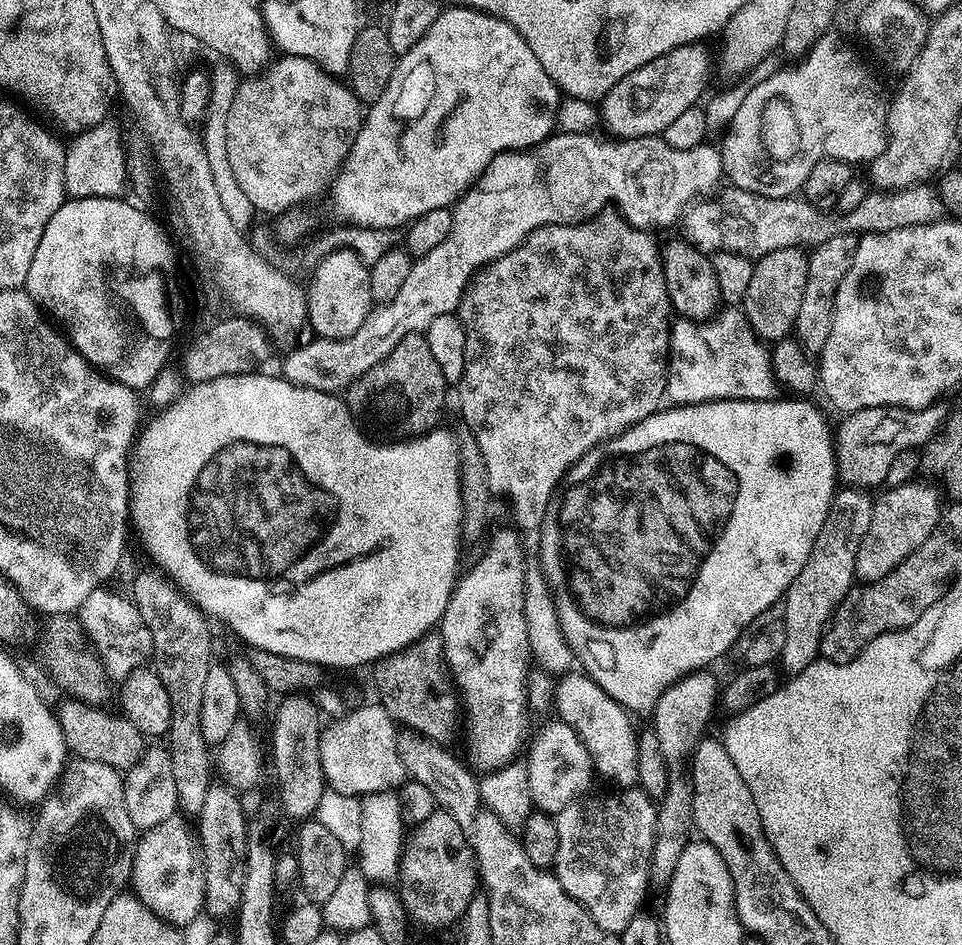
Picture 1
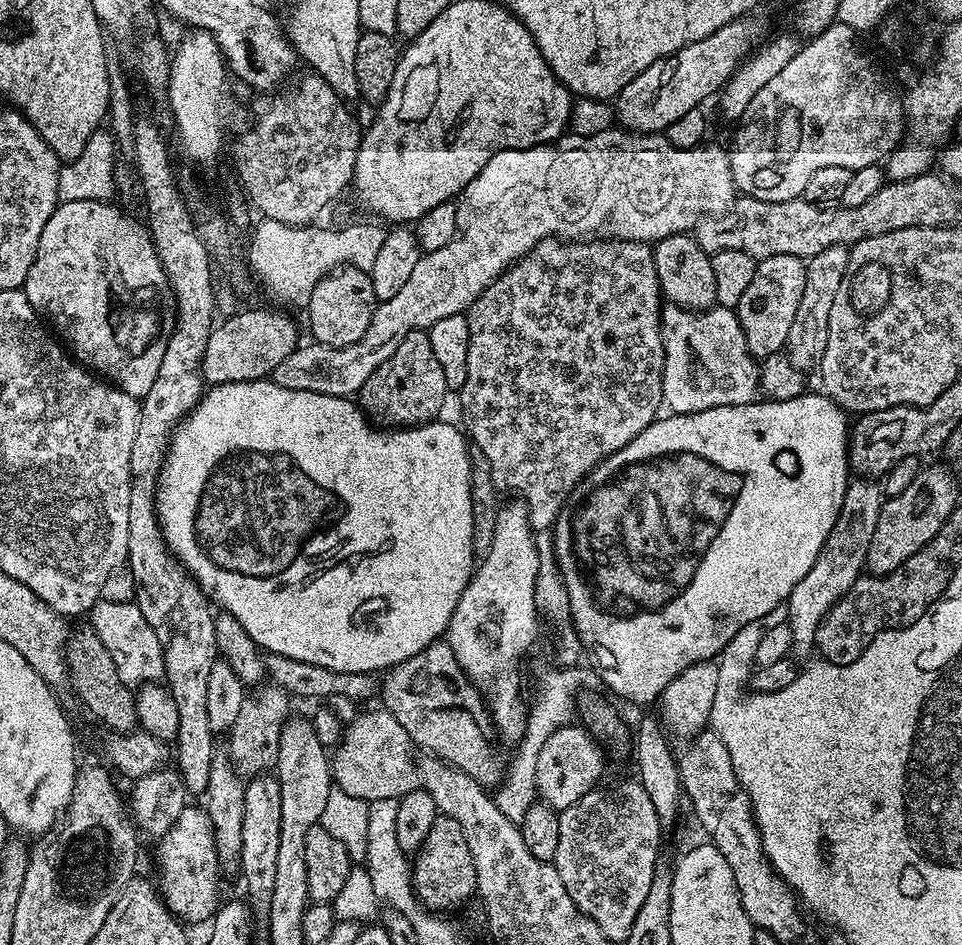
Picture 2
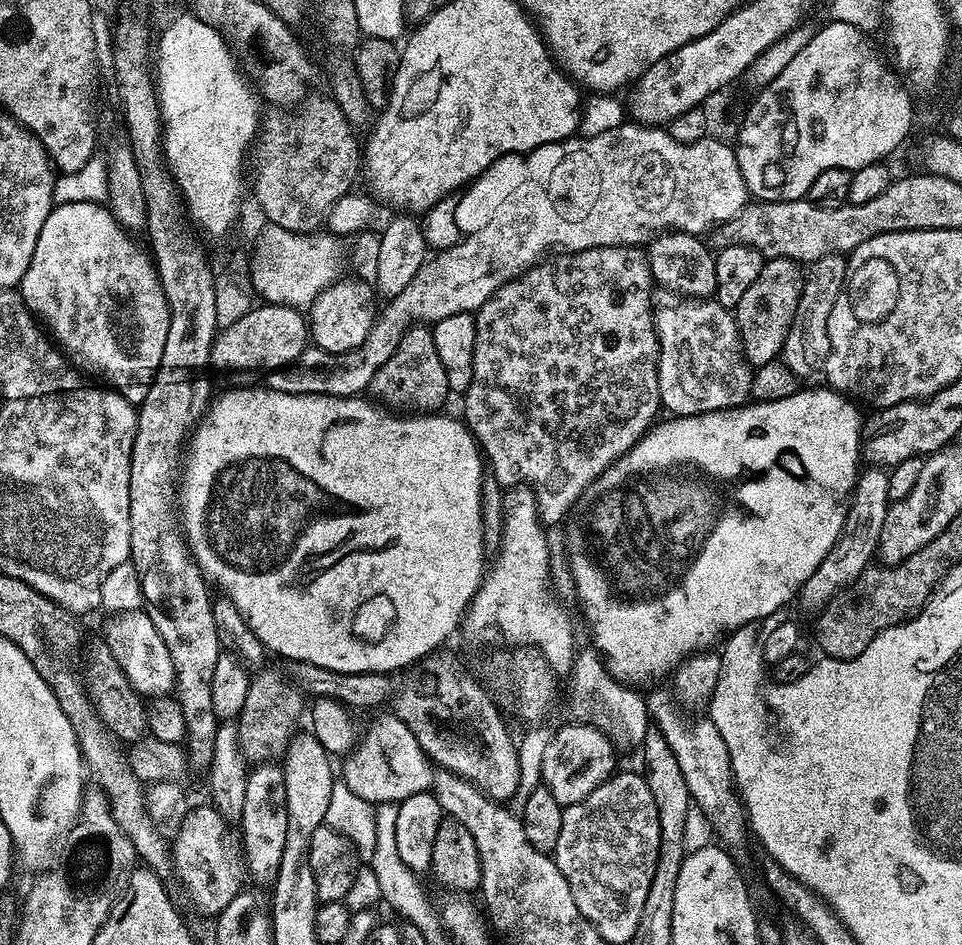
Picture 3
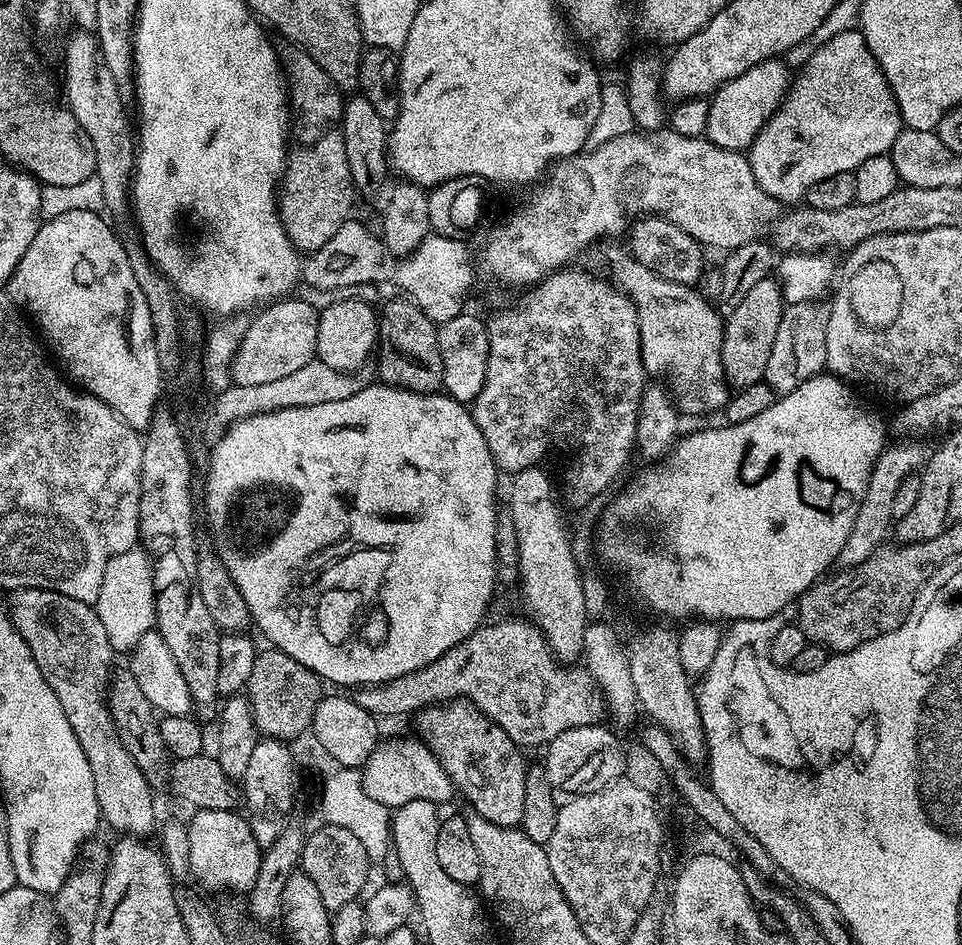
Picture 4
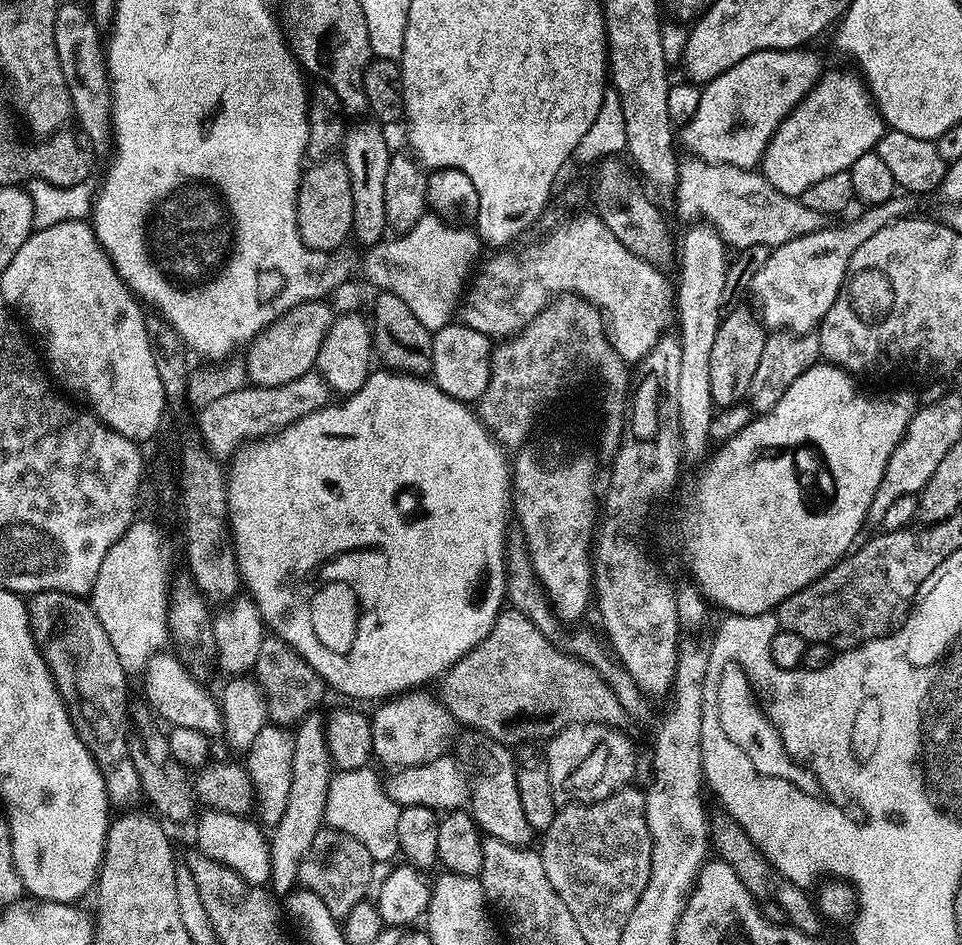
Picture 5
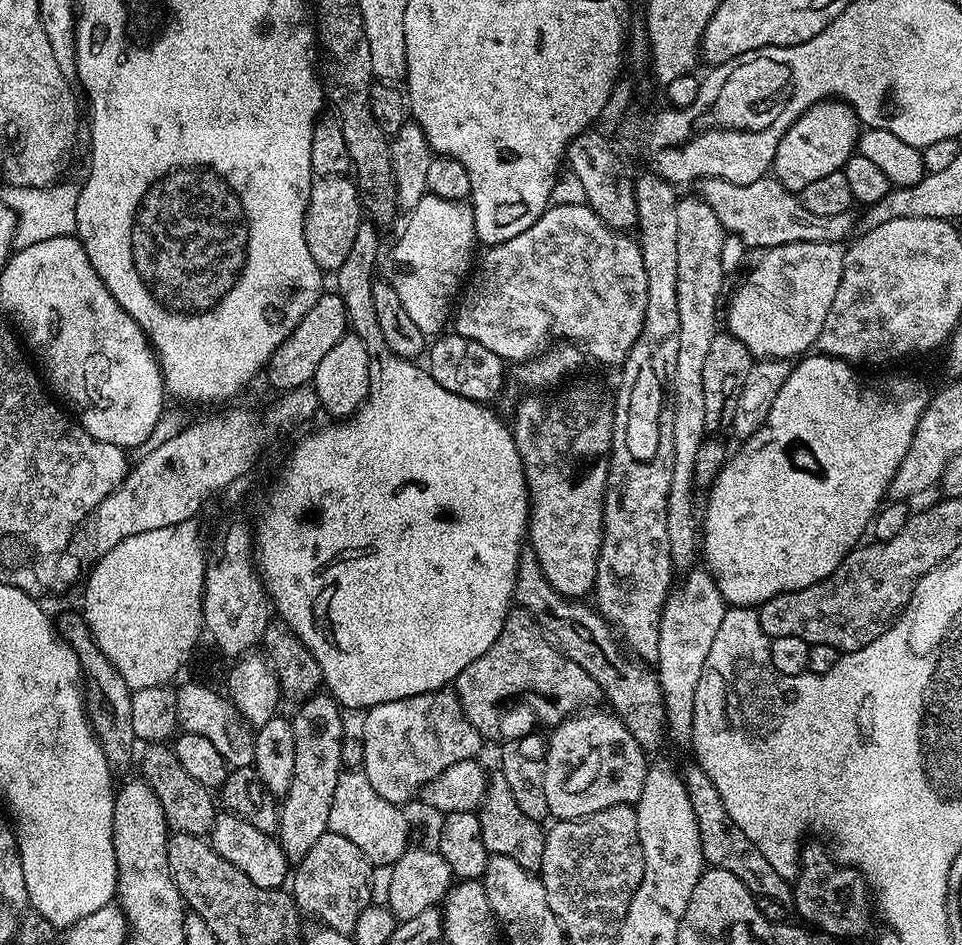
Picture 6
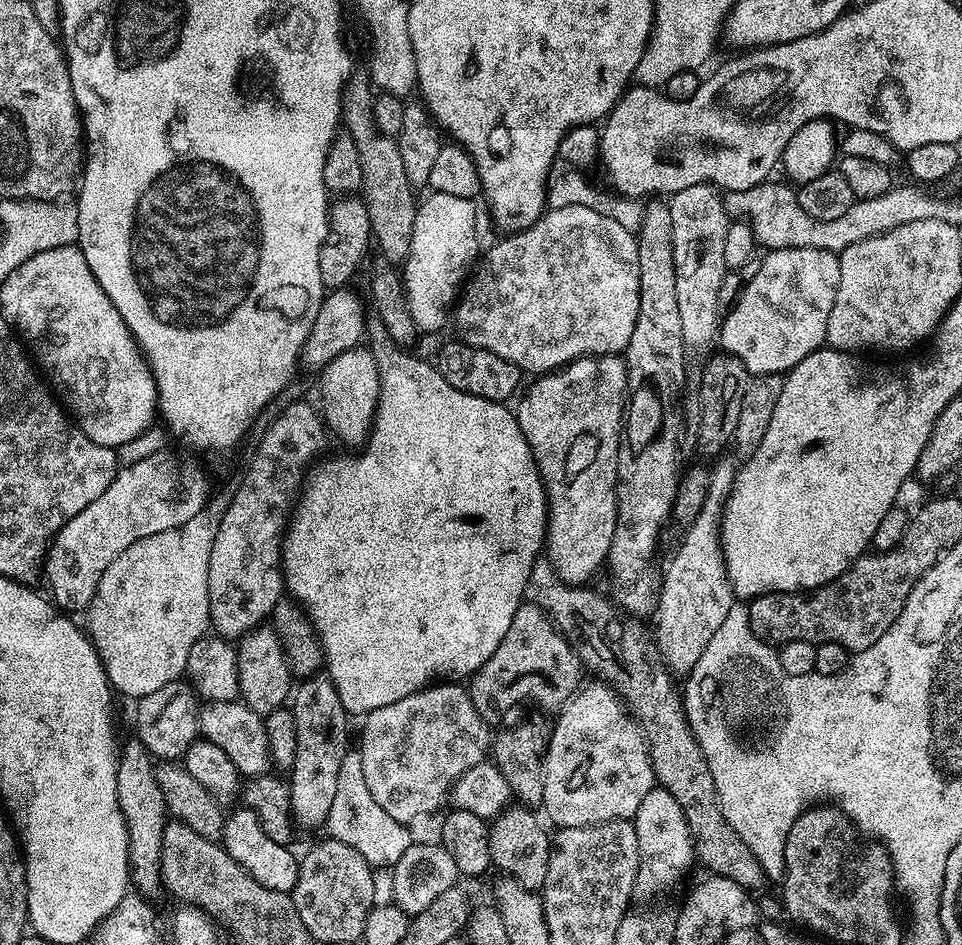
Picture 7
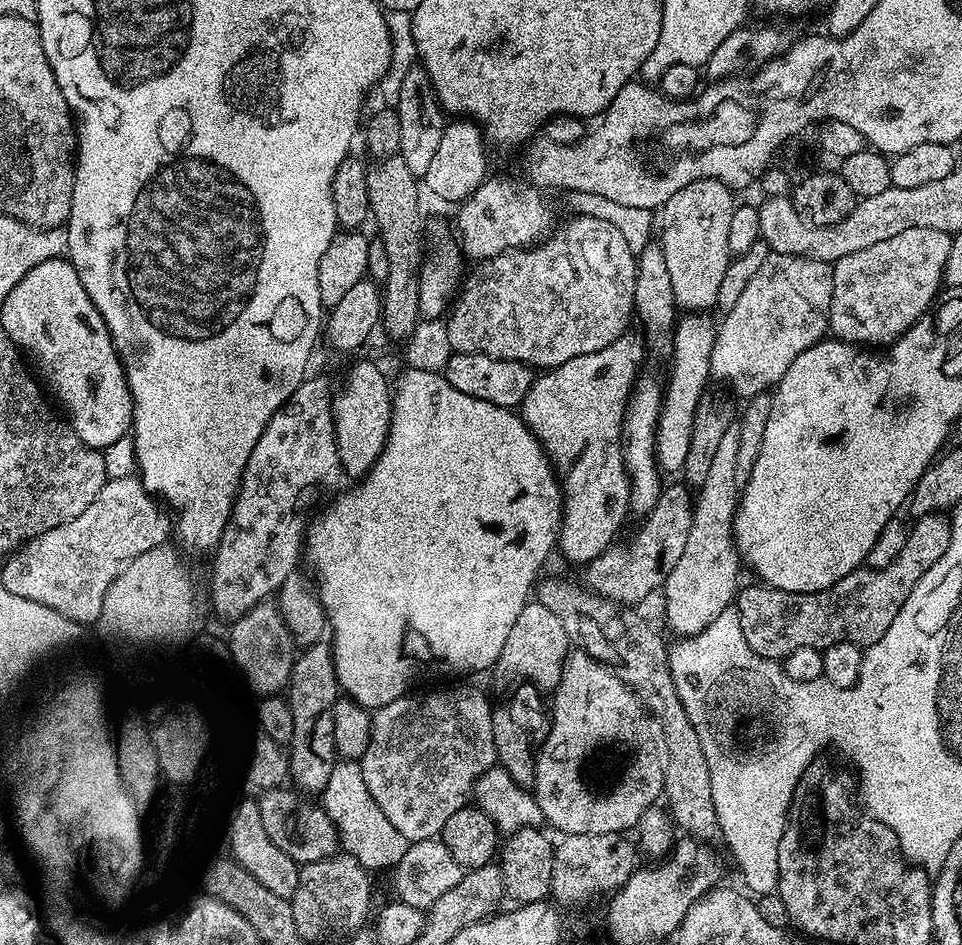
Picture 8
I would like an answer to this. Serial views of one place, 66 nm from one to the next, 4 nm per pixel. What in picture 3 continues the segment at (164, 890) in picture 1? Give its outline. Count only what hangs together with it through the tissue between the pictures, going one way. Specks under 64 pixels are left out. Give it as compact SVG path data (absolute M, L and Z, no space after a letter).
M204 802L197 808L189 807L182 818L182 826L172 844L177 877L188 888L191 903L209 918L220 915L242 891L240 879L245 879L246 869L239 843L228 845L229 821L211 803Z

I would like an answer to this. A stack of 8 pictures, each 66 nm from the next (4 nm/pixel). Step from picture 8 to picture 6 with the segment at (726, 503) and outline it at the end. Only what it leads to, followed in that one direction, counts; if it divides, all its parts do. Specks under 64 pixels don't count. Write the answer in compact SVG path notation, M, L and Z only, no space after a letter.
M696 566L675 585L668 594L668 601L660 615L659 652L654 661L660 678L660 689L666 706L666 732L676 740L691 741L694 722L694 694L698 690L698 678L702 678L702 666L706 666L706 654L726 611L724 595L718 590L711 572Z

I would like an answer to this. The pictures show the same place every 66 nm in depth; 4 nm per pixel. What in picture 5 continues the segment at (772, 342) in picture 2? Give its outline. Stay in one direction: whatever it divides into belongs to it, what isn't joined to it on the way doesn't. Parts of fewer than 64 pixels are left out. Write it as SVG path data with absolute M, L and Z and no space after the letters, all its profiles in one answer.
M743 306L729 311L720 321L718 334L714 334L714 346L710 349L710 394L713 405L724 409L739 405L750 390L750 378L762 359L766 339L766 329L755 315L752 316Z

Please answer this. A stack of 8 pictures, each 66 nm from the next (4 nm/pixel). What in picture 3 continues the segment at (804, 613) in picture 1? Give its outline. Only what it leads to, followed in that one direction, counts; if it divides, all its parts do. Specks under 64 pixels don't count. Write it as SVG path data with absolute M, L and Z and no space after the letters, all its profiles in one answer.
M868 466L856 477L856 488L852 491L852 498L848 505L846 522L844 523L844 535L840 541L832 547L830 554L822 558L818 570L806 578L802 589L802 596L808 600L820 600L827 602L840 591L848 587L864 573L865 568L873 563L880 547L882 538L882 526L886 523L890 494L889 473L880 466Z

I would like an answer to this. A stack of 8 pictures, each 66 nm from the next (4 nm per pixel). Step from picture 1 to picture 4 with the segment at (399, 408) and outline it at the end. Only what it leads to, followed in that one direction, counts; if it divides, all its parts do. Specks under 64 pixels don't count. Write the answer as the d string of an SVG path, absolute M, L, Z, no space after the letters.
M407 298L388 300L384 309L378 312L378 352L380 356L380 376L383 383L394 388L405 388L411 392L441 391L442 358L436 337L437 325L426 318L424 311Z

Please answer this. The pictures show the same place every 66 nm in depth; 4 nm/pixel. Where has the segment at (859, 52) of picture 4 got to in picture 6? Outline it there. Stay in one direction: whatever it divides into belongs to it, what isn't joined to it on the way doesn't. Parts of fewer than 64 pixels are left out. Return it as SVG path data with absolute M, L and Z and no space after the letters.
M833 98L816 103L799 116L779 142L772 167L776 179L791 192L798 194L815 179L841 171L857 147L859 133L860 123L856 112L844 101Z

